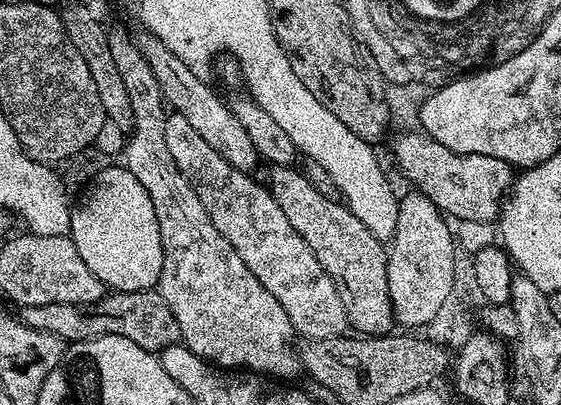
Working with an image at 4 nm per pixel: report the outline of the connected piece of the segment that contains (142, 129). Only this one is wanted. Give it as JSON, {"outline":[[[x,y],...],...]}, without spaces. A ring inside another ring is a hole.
{"outline":[[[108,29],[108,42],[110,43],[110,55],[114,55],[114,63],[122,75],[122,84],[130,95],[130,111],[132,112],[132,128],[127,134],[128,146],[124,149],[122,164],[129,169],[146,187],[146,195],[150,195],[150,203],[154,203],[154,215],[158,215],[158,231],[160,242],[164,252],[164,266],[160,272],[160,284],[158,292],[170,307],[174,319],[180,328],[180,341],[194,351],[204,361],[210,361],[213,365],[229,371],[251,371],[256,375],[267,375],[272,379],[284,379],[280,377],[301,376],[302,366],[298,356],[297,346],[292,346],[294,330],[290,323],[290,315],[282,311],[282,303],[250,275],[250,267],[242,263],[238,251],[226,243],[226,239],[214,227],[210,215],[206,215],[206,207],[198,199],[194,187],[182,175],[180,168],[174,163],[174,155],[166,148],[166,102],[158,81],[150,71],[146,59],[142,55],[139,44],[124,29]]]}

